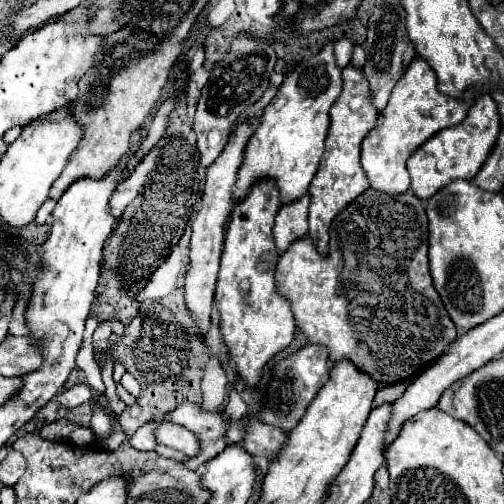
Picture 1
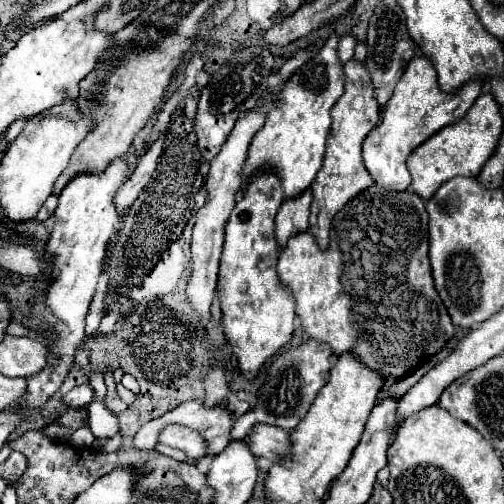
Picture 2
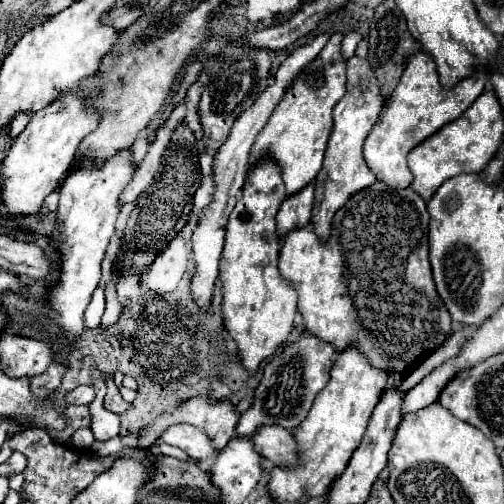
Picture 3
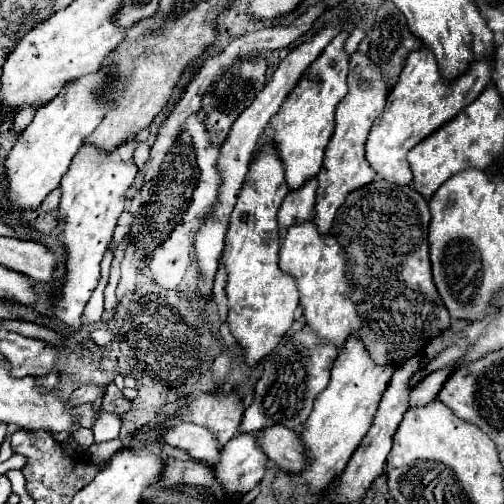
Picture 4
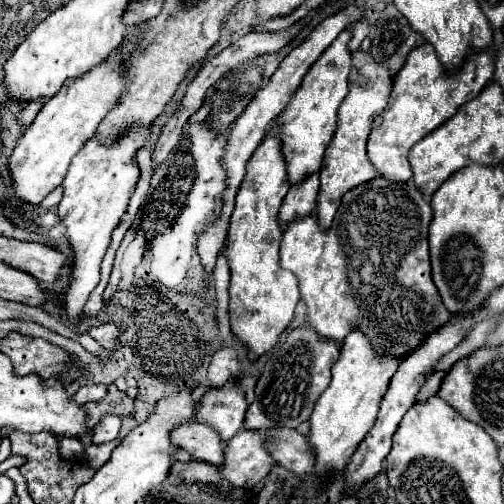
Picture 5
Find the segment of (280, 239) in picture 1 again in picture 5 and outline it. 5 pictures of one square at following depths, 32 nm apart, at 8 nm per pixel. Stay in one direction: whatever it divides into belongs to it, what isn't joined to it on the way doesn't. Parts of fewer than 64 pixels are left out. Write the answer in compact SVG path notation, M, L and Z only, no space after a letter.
M314 172L310 176L306 176L302 182L292 184L282 208L280 208L280 224L288 224L288 220L296 220L296 216L304 216L304 214L312 214L316 208L316 198L320 192L320 174Z

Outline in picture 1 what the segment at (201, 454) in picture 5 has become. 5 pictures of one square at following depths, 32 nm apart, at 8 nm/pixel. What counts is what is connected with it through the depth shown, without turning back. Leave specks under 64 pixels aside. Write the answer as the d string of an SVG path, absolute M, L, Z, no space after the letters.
M164 422L156 430L156 440L158 440L158 444L164 444L164 446L170 446L170 448L184 452L188 458L194 458L200 454L198 436L194 432L190 432L188 428L178 426L178 424Z

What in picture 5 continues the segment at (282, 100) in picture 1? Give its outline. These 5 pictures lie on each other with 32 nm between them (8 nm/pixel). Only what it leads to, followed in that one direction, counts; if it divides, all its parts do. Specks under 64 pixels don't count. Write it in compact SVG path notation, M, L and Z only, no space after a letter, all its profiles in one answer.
M342 30L338 34L338 38L312 64L312 68L304 76L306 80L296 90L292 102L276 118L284 120L284 156L288 160L288 178L292 184L308 176L308 172L320 170L324 150L336 132L338 108L348 94L348 74L352 70L352 52L348 48L350 38L350 30Z

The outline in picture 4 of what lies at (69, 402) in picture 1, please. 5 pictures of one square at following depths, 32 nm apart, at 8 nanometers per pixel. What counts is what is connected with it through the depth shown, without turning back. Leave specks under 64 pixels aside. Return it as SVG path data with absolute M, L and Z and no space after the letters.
M86 384L86 386L80 386L78 390L72 392L70 396L70 402L72 404L86 404L86 402L94 402L96 398L102 396L102 386L94 386L94 384Z

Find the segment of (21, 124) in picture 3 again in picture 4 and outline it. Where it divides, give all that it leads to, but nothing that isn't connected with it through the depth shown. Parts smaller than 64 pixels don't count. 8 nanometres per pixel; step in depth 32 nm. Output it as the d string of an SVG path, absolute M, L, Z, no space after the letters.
M28 106L28 108L22 108L22 110L16 114L16 118L14 118L14 126L16 126L18 132L22 132L22 130L32 122L36 110L38 110L38 108L34 108L34 106L30 108L30 106Z

